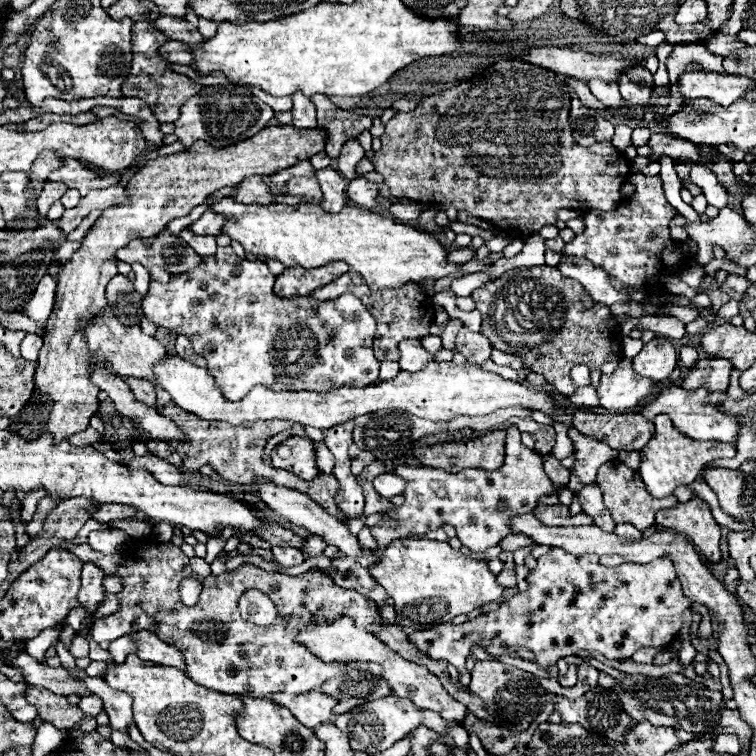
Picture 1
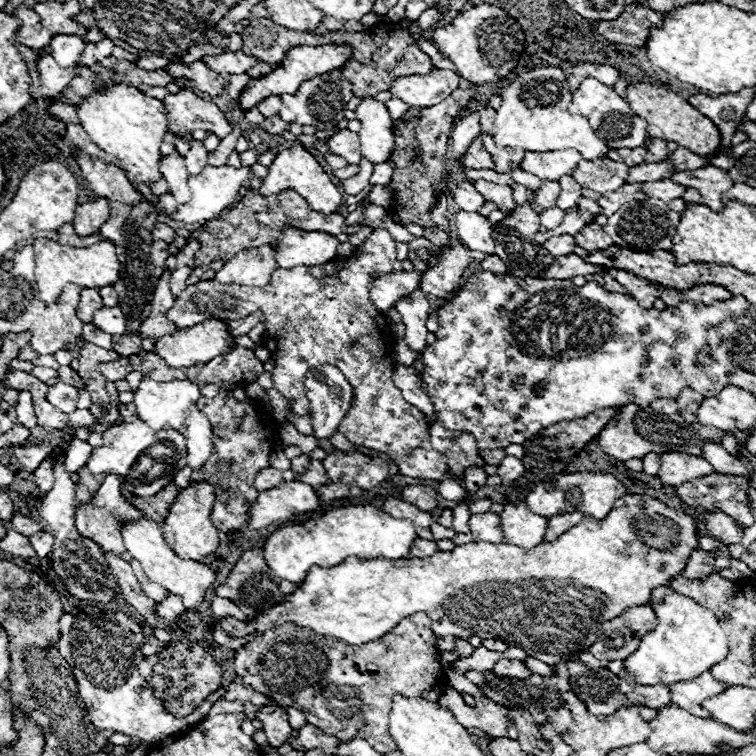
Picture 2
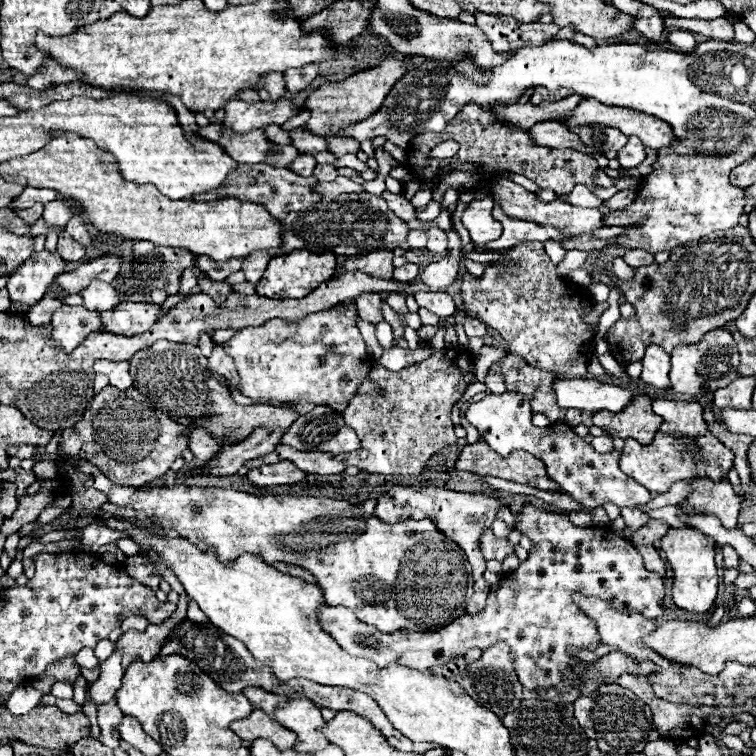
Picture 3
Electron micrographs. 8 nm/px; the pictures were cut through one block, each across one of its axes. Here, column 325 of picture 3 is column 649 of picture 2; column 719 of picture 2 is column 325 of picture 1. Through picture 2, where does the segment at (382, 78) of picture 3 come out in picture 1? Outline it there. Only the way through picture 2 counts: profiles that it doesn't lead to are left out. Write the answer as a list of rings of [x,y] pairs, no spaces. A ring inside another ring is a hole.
[[[266,126],[260,134],[234,146],[214,148],[208,142],[196,142],[184,152],[158,156],[136,170],[132,180],[126,184],[128,204],[102,210],[102,216],[84,236],[82,246],[60,268],[56,306],[42,336],[44,346],[40,348],[38,368],[34,374],[36,394],[24,408],[24,414],[12,418],[10,430],[24,438],[38,438],[40,434],[52,432],[54,442],[62,442],[88,428],[90,418],[98,410],[100,388],[90,380],[92,366],[96,366],[98,360],[88,350],[84,330],[92,318],[108,306],[106,284],[118,274],[116,252],[120,248],[132,240],[152,240],[168,226],[168,222],[188,216],[192,208],[224,186],[236,186],[250,176],[274,174],[298,164],[300,160],[312,158],[326,148],[326,142],[328,134],[322,128],[300,130],[294,126]]]

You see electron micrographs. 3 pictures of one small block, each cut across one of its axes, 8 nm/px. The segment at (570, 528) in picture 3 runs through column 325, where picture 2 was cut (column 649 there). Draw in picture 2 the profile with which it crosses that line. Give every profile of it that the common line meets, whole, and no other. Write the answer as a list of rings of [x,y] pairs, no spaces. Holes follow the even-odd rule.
[[[650,604],[634,606],[624,614],[604,622],[598,640],[588,652],[598,660],[624,660],[640,644],[640,638],[656,626],[656,614]]]

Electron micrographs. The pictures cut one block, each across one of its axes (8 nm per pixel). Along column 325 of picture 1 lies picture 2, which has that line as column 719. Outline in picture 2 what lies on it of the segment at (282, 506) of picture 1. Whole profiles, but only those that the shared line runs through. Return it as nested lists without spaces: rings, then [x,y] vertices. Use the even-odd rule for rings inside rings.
[[[704,512],[706,530],[720,542],[738,544],[744,536],[744,528],[724,512]]]

